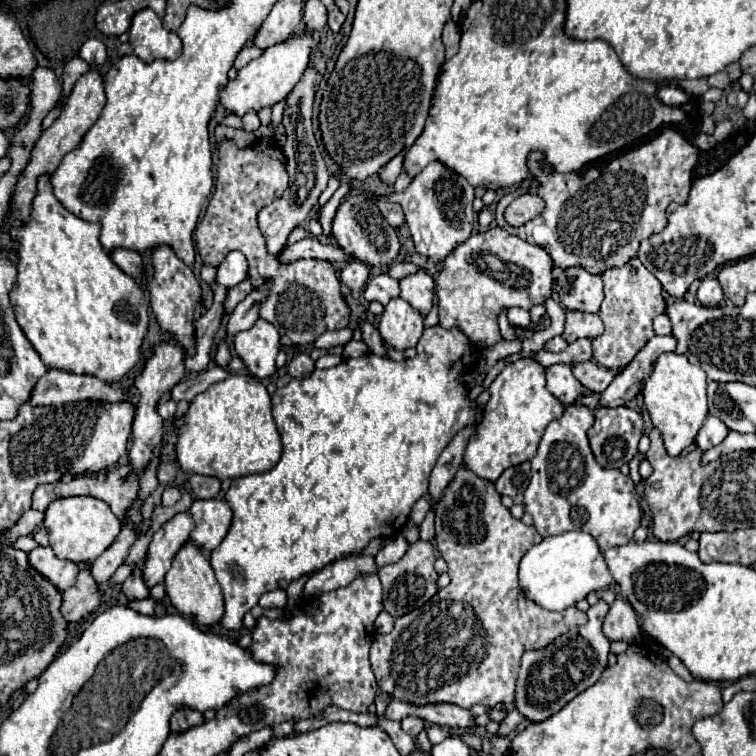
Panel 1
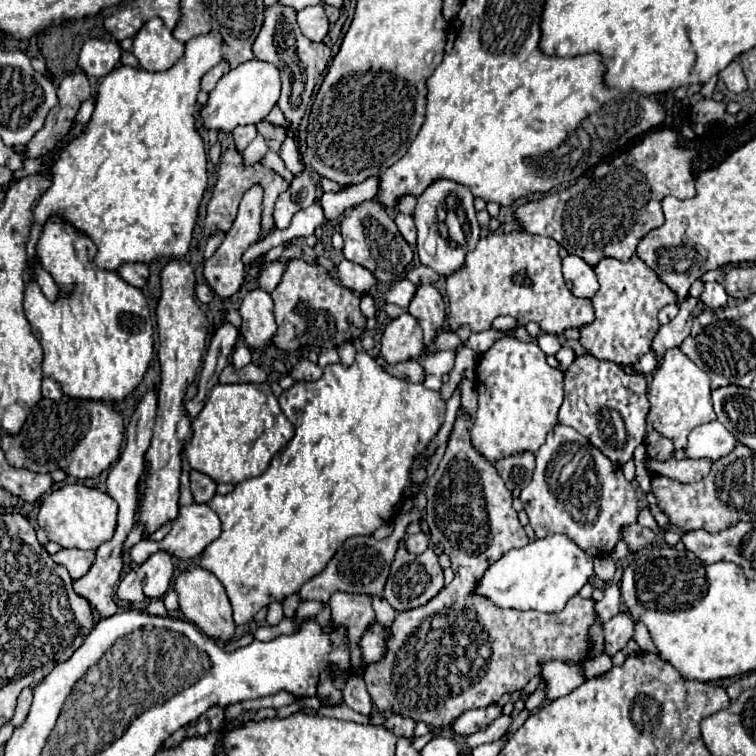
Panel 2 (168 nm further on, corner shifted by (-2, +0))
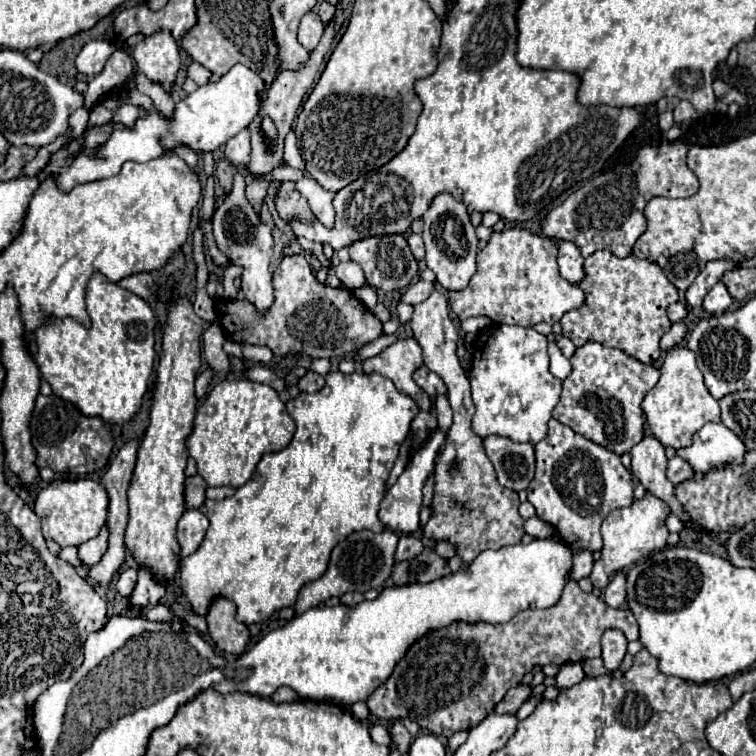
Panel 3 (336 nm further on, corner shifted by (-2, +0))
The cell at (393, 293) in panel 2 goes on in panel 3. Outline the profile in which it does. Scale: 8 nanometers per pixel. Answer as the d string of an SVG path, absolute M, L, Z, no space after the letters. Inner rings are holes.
M419 280L419 282L415 282L415 284L411 284L411 286L407 288L407 292L405 292L405 296L403 296L401 300L407 302L407 304L419 304L419 302L427 300L433 290L435 290L435 284L433 284L433 282Z

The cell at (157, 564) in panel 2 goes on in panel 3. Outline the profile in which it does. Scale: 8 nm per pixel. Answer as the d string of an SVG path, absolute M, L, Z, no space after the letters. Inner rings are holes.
M139 568L139 580L135 590L129 596L129 606L133 608L151 608L165 594L165 586L153 578L147 568Z

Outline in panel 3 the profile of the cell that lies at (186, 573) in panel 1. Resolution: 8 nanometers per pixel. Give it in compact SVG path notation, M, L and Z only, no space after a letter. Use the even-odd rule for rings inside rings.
M217 598L207 614L209 634L219 650L233 656L241 656L251 640L249 628L235 620L235 604L225 598Z

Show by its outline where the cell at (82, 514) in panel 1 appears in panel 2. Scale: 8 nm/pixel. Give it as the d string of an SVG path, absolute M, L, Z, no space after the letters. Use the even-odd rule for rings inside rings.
M65 484L41 502L37 522L43 530L47 530L49 540L57 542L63 548L95 550L99 544L109 542L115 534L117 502L97 488L87 488L83 484Z

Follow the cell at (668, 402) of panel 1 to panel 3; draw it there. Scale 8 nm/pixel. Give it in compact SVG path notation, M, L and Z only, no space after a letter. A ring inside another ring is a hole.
M675 346L667 352L661 366L661 378L645 396L641 408L647 416L647 424L653 436L663 446L673 446L675 450L687 448L691 444L693 432L697 432L697 428L701 428L705 422L721 422L719 402L705 388L703 374L697 368L693 352L683 346Z

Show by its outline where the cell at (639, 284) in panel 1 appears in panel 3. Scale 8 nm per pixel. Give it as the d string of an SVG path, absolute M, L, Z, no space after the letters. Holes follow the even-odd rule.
M597 250L585 258L583 272L585 276L579 282L579 288L585 292L585 302L581 308L563 314L559 320L561 334L575 346L599 342L619 348L645 364L653 364L661 356L659 340L671 328L667 306L677 302L677 288L655 262L641 260L633 254L617 258L609 250Z

